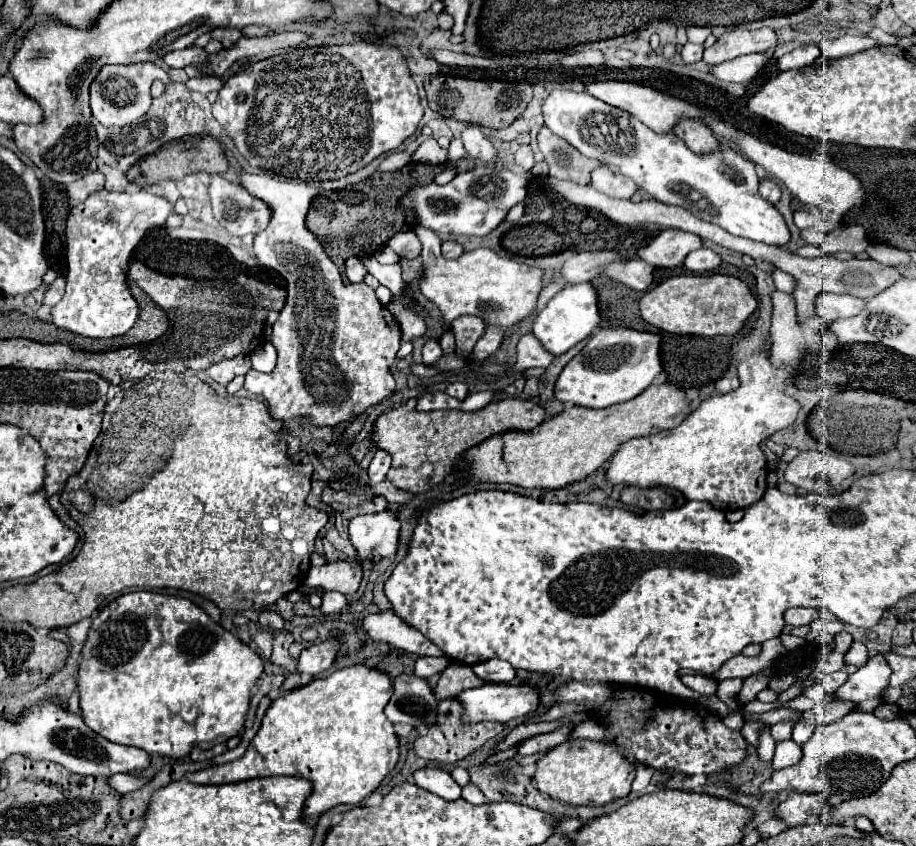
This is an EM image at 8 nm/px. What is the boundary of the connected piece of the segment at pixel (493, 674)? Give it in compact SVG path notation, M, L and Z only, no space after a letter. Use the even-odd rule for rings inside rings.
M494 658L494 660L490 660L490 662L474 664L472 670L474 670L476 676L482 678L484 682L494 682L494 684L512 682L514 676L516 676L516 670L514 670L508 662L502 662L502 660L498 660L498 658Z

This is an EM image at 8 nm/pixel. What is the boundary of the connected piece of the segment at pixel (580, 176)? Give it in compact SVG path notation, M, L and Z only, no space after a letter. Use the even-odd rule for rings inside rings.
M546 126L538 132L538 146L550 168L548 174L558 180L568 180L584 186L590 182L590 170L600 166L596 160L582 156L566 140L552 134Z

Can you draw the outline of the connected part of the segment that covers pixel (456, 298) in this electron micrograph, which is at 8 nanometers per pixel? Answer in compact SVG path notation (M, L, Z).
M416 228L416 234L422 242L422 262L424 262L420 292L440 308L442 324L446 328L450 328L450 324L462 314L480 316L486 322L488 328L470 354L472 362L484 360L500 346L510 326L534 314L540 292L544 288L544 270L528 266L523 262L523 257L502 256L490 248L478 248L472 252L464 252L456 260L446 260L442 258L442 241L436 233L426 228Z

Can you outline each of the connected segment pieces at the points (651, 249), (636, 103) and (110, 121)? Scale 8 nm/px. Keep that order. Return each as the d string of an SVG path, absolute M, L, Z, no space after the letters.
M666 228L648 246L640 248L638 256L654 268L674 268L680 266L684 258L698 248L702 248L702 240L696 234Z
M592 82L592 84L586 86L586 92L592 94L594 98L614 106L614 108L620 108L620 110L626 110L626 112L634 114L648 128L652 128L654 132L662 132L662 134L670 132L672 126L682 116L694 116L694 118L702 116L702 112L696 110L694 106L690 106L688 102L684 102L680 98L674 98L670 94L664 94L660 90L654 90L650 86L644 86L644 84L634 84L634 82Z
M142 62L142 64L134 64L134 66L104 66L100 70L98 78L90 84L92 116L106 128L134 124L152 106L150 86L152 86L154 78L168 80L168 74L152 62Z

